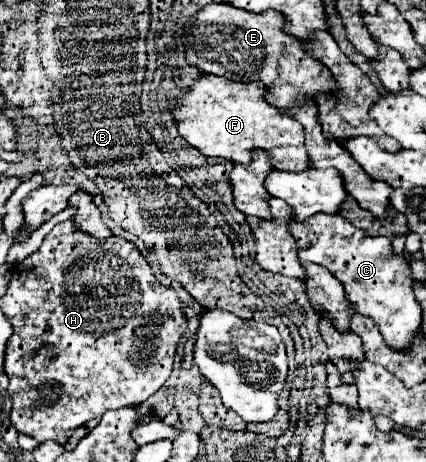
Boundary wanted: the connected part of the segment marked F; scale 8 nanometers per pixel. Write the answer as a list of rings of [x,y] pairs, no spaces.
[[[202,75],[188,93],[174,103],[174,119],[180,135],[200,153],[222,157],[234,163],[252,163],[254,149],[266,149],[272,155],[272,165],[282,171],[306,171],[310,159],[304,149],[304,127],[282,115],[266,101],[266,87],[260,83],[242,83],[226,77]]]

